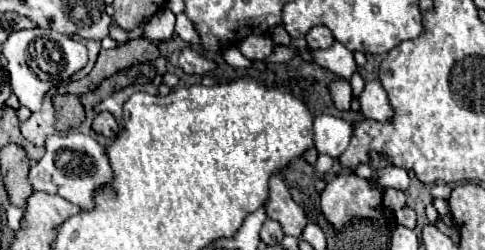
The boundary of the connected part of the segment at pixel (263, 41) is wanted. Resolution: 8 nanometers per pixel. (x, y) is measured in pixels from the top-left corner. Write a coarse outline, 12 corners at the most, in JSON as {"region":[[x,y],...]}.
{"region":[[248,35],[238,49],[250,61],[274,51],[268,35]]}

